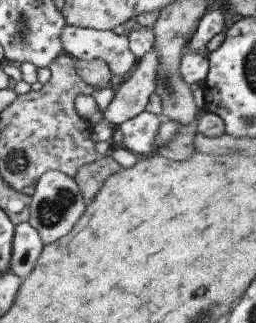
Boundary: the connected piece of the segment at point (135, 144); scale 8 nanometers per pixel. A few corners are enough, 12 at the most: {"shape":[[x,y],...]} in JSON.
{"shape":[[147,111],[123,123],[123,146],[137,157],[153,153],[161,117]]}

